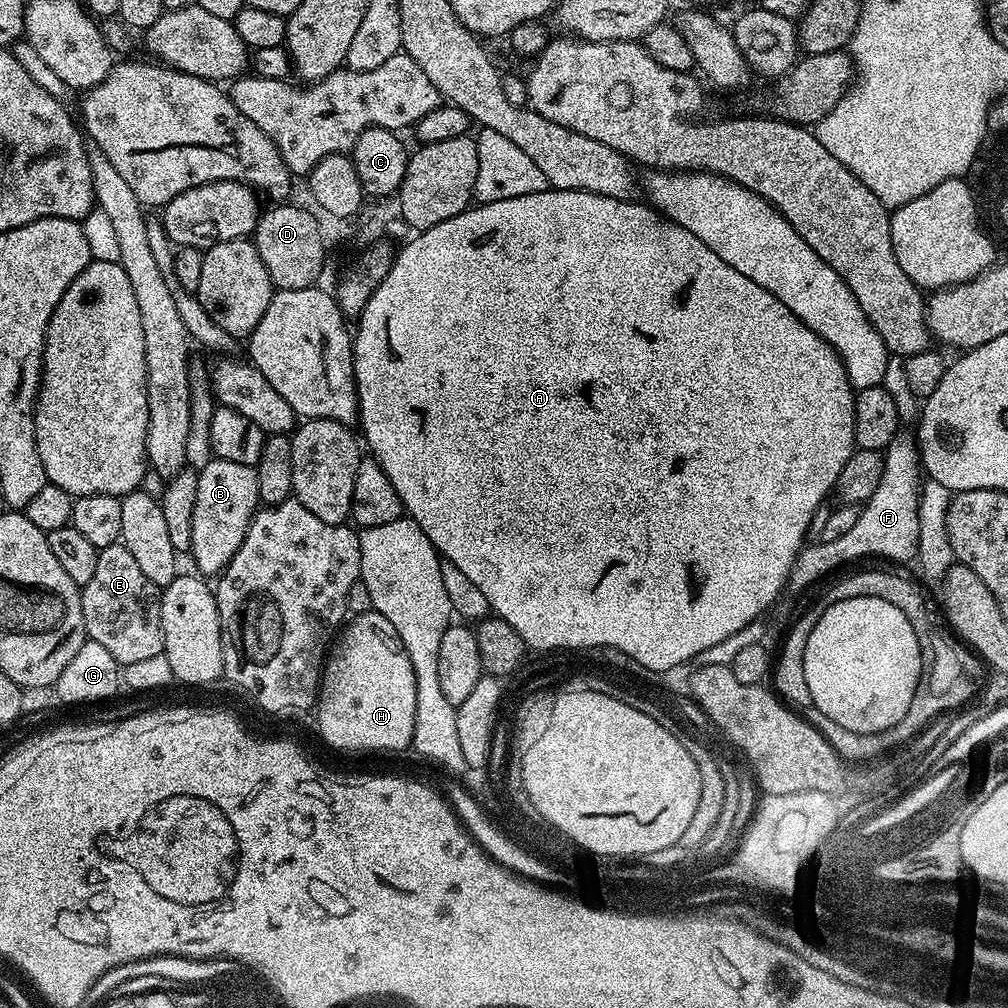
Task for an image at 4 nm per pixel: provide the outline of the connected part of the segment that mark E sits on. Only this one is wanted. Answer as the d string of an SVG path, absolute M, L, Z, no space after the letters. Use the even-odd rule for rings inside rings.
M117 542L100 549L94 575L80 590L85 637L98 642L98 646L103 646L122 666L163 656L161 591L146 578L124 544Z

